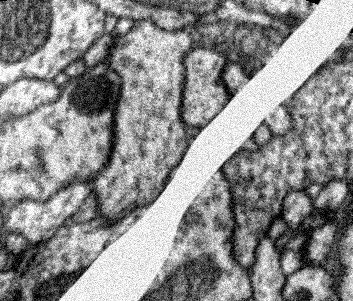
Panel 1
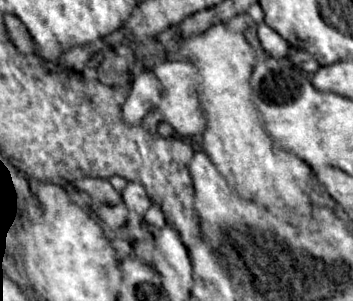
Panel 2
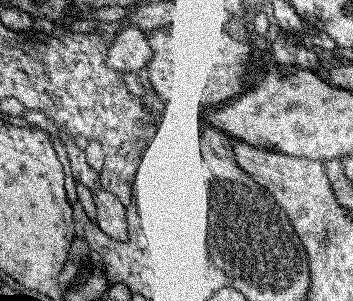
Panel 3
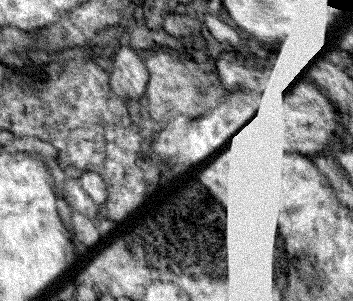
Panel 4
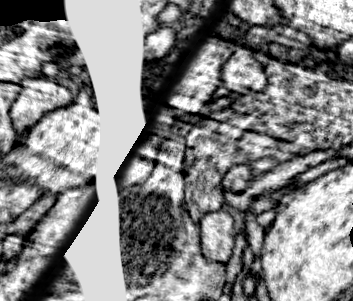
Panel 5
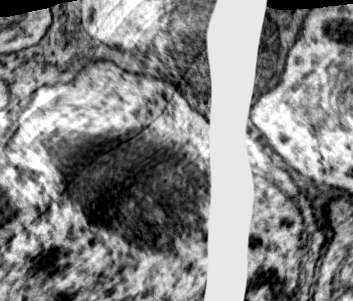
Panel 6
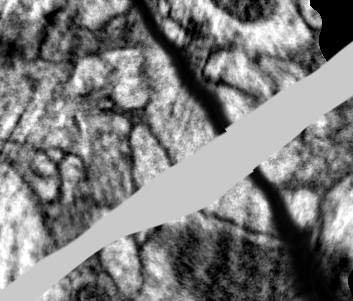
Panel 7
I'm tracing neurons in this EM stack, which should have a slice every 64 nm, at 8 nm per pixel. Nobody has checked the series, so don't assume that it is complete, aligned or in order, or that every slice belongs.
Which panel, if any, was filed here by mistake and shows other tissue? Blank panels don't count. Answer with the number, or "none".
6

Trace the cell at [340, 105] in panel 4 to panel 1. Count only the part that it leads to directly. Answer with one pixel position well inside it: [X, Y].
[24, 95]

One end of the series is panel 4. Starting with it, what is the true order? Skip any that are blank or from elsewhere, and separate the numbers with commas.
4, 3, 5, 7, 2, 1

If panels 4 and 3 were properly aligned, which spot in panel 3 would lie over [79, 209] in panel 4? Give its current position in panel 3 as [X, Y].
[82, 182]

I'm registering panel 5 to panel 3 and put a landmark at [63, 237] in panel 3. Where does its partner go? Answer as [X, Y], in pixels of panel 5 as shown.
[270, 269]

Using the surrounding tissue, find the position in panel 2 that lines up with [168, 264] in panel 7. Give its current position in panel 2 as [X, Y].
[210, 258]

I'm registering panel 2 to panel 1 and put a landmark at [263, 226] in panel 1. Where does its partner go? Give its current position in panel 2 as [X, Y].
[169, 210]

